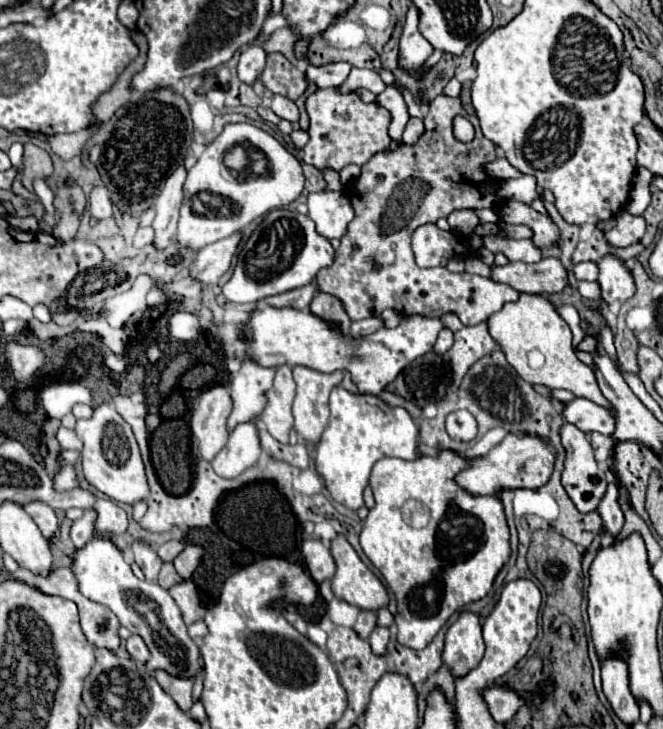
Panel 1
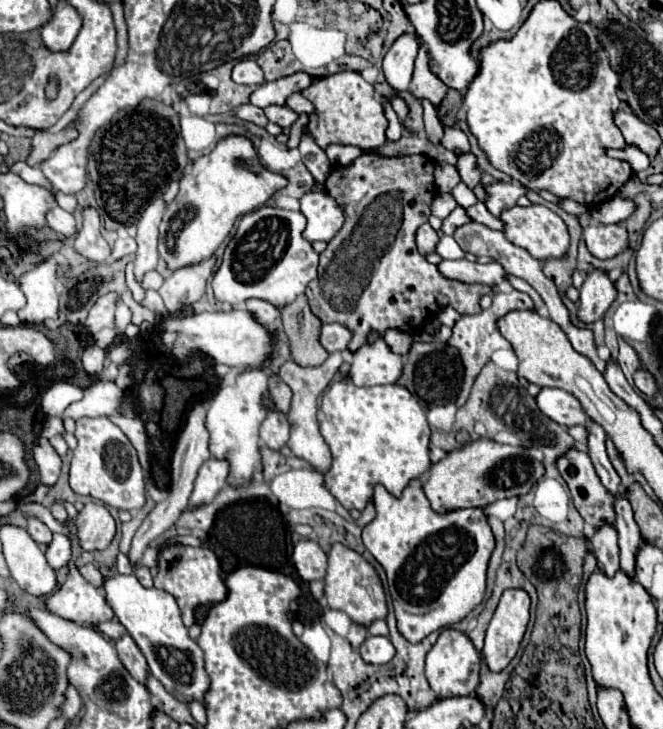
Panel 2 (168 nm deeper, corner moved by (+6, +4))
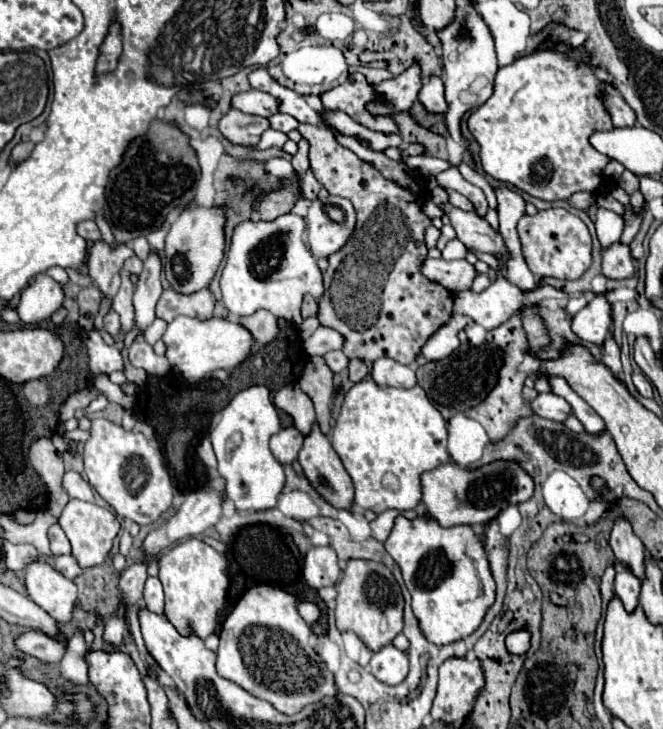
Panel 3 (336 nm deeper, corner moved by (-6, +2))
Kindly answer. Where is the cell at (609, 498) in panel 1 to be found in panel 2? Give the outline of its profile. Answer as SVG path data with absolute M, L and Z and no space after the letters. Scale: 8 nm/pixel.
M602 523L594 537L592 537L592 549L598 559L598 567L612 577L620 569L620 549L618 549L618 535L616 529L610 523Z

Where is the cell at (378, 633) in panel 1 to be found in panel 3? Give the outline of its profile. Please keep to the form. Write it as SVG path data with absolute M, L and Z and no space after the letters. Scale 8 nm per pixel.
M386 645L380 653L372 655L370 673L386 685L398 685L408 675L408 655L394 645Z

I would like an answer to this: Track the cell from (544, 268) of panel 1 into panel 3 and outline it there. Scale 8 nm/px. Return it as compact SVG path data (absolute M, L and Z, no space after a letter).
M426 257L422 261L422 269L420 271L422 271L424 277L428 277L434 283L440 283L442 287L446 287L452 293L470 289L472 281L476 277L476 269L466 259L444 261L444 259Z

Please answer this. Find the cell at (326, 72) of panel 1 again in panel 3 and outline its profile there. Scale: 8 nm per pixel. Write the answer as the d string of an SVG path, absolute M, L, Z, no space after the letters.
M256 89L234 95L230 105L232 105L232 109L238 109L248 115L270 117L276 113L276 99L264 91L256 91Z

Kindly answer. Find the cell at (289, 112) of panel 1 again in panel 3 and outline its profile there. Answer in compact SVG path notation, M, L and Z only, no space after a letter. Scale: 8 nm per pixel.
M276 113L276 115L268 117L268 121L270 121L272 129L282 131L282 133L288 133L288 131L296 129L296 125L298 125L298 121L294 117L288 117L288 115L282 115L282 113Z

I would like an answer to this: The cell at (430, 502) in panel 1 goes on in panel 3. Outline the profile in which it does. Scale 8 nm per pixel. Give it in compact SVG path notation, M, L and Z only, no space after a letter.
M424 515L414 521L398 517L384 547L402 569L404 583L412 595L412 609L428 641L448 645L480 627L494 601L496 583L492 581L484 549L476 545L472 527L458 525L444 529Z

